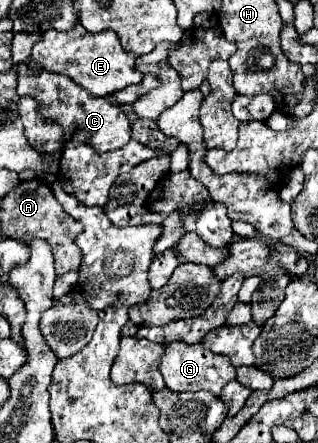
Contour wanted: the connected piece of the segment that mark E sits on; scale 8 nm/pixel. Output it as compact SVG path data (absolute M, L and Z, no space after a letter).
M73 26L71 30L45 30L31 50L31 58L41 64L47 72L57 72L69 76L75 84L85 88L91 96L109 96L123 90L129 84L143 80L143 74L135 70L135 54L127 54L119 42L119 36L111 30L91 34L83 26Z

